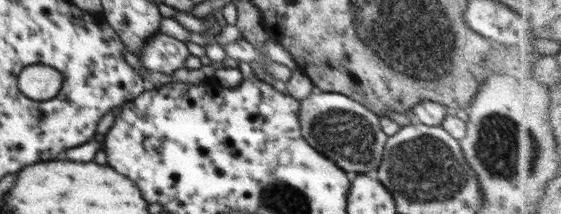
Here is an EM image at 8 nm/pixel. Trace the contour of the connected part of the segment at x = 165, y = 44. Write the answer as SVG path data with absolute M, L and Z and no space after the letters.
M158 32L142 45L138 57L143 68L172 74L185 67L186 58L190 55L186 42Z

